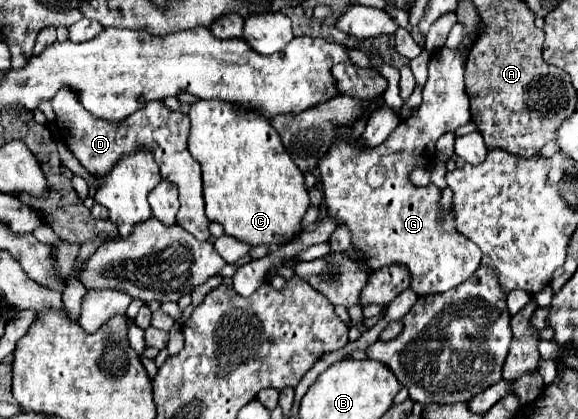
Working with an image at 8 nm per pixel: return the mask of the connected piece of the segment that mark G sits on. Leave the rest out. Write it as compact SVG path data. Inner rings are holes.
M483 23L473 27L471 43L463 51L443 47L431 55L421 107L413 111L409 119L401 121L387 141L379 147L367 147L361 145L359 139L355 141L351 125L339 125L335 127L337 139L317 165L329 215L351 229L353 245L365 253L371 269L403 263L411 271L411 289L417 295L445 293L467 281L481 265L477 245L457 231L453 209L441 219L441 189L435 185L415 187L409 181L409 173L433 161L435 143L443 133L455 131L469 121L469 97L463 85L463 71L467 55L483 29Z

